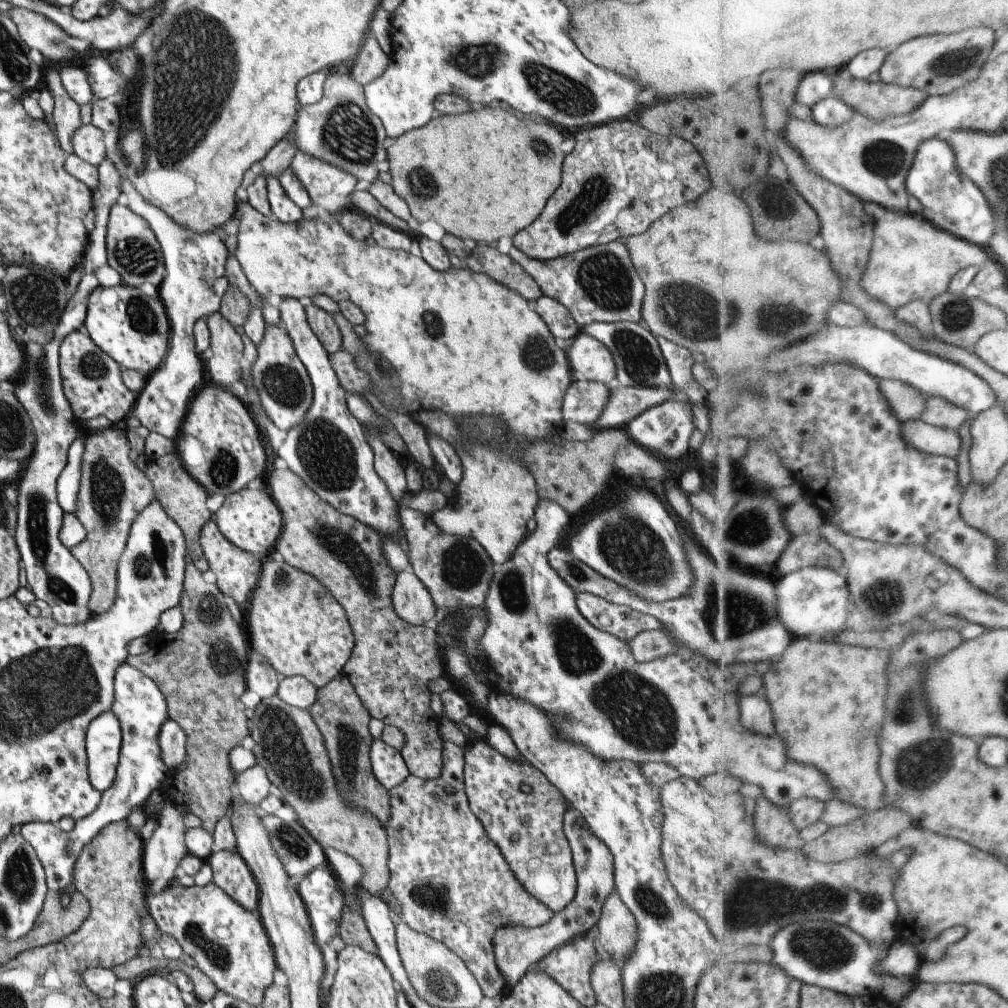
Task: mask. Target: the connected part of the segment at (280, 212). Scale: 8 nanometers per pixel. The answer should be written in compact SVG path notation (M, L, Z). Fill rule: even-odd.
M266 175L265 179L272 216L283 223L295 223L302 220L302 209L286 194L279 177Z

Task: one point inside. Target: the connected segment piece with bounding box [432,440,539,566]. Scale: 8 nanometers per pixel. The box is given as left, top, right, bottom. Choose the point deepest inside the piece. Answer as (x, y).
(495, 498)

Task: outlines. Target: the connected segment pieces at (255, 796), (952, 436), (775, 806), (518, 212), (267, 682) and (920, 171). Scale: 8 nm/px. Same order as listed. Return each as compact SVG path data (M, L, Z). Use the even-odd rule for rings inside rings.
M256 764L237 776L235 790L254 806L272 793L271 780L262 766Z
M926 421L908 422L906 436L919 451L931 455L950 455L958 458L964 446L962 436L955 428L941 427Z
M766 794L757 800L755 822L763 843L782 848L800 848L804 840L800 838L799 828L786 805L775 803Z
M482 108L482 110L472 110L466 114L454 114L454 116L436 114L432 120L429 120L424 126L415 128L407 133L401 134L391 140L387 147L387 159L390 162L390 172L392 175L392 186L398 196L406 200L406 204L412 210L412 216L418 222L426 222L426 220L436 220L440 226L444 226L448 232L452 232L454 236L466 240L472 238L478 243L496 242L502 236L514 236L518 230L531 225L536 217L542 212L546 206L546 200L550 198L560 186L560 174L562 174L562 162L564 162L564 150L560 148L562 144L562 134L548 122L534 122L530 118L516 118L512 114L508 114L506 110L500 108Z
M252 650L247 658L245 683L246 694L242 698L250 698L248 706L258 706L262 699L276 694L278 672L259 652Z
M942 138L930 139L920 147L914 168L907 178L910 194L926 204L926 216L935 225L980 246L990 246L990 240L996 236L996 214L990 200L980 186L964 176L956 166L956 156L952 146Z

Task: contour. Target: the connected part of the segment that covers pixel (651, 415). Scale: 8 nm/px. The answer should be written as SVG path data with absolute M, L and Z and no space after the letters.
M681 397L680 400L670 399L656 405L631 420L626 426L627 433L633 438L635 444L652 452L664 462L672 458L680 458L690 452L691 441L696 434L693 412L689 402L686 401L689 398Z

